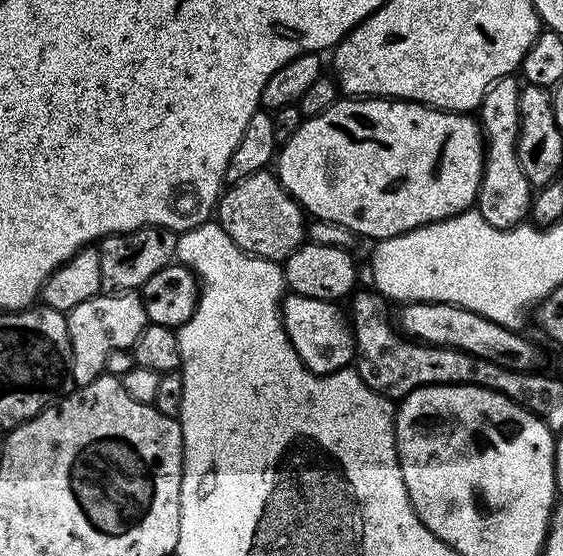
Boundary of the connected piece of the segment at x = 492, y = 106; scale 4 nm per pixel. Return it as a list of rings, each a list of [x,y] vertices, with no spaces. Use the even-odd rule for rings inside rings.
[[[517,75],[500,78],[491,86],[488,94],[484,94],[480,109],[480,123],[486,146],[486,169],[480,182],[476,211],[484,218],[484,222],[497,228],[512,228],[530,216],[532,185],[518,161],[522,90],[523,85]]]

